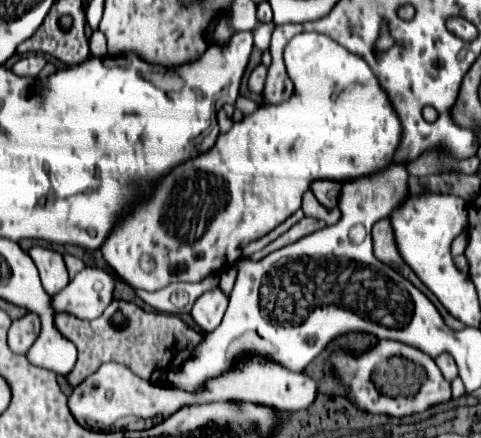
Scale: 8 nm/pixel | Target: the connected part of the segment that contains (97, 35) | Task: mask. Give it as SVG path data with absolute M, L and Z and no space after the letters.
M96 30L90 38L90 52L96 56L96 58L104 58L106 56L106 36Z

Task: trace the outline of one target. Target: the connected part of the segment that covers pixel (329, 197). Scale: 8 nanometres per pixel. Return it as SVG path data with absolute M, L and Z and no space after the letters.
M314 180L310 190L314 192L314 196L318 198L318 202L320 202L324 208L332 210L332 208L338 204L342 184L336 182L336 180Z

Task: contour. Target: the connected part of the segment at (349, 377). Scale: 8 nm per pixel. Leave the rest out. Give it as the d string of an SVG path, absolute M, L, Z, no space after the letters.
M380 340L374 348L370 348L366 354L358 358L352 358L346 352L336 352L332 356L332 362L338 370L340 380L350 390L350 400L358 408L368 410L372 414L408 416L452 398L450 382L442 376L434 360L416 348L394 340Z

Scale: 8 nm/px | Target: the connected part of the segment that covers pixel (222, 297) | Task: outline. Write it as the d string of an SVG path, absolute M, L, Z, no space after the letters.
M216 286L216 288L204 292L204 294L194 302L192 318L200 324L200 328L202 328L204 332L212 332L212 330L220 324L224 312L226 312L228 302L228 296Z

